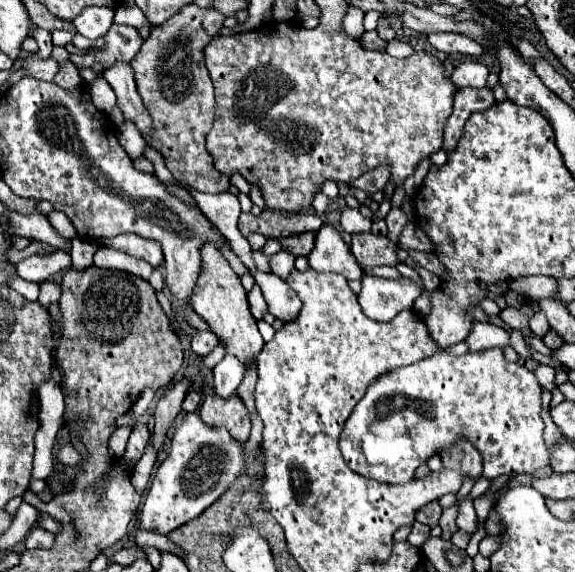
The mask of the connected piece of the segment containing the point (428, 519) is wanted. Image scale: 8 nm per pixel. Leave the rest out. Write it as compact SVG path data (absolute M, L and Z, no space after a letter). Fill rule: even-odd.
M430 502L416 512L416 520L428 526L436 526L440 520L440 514L442 514L442 506L438 502Z

